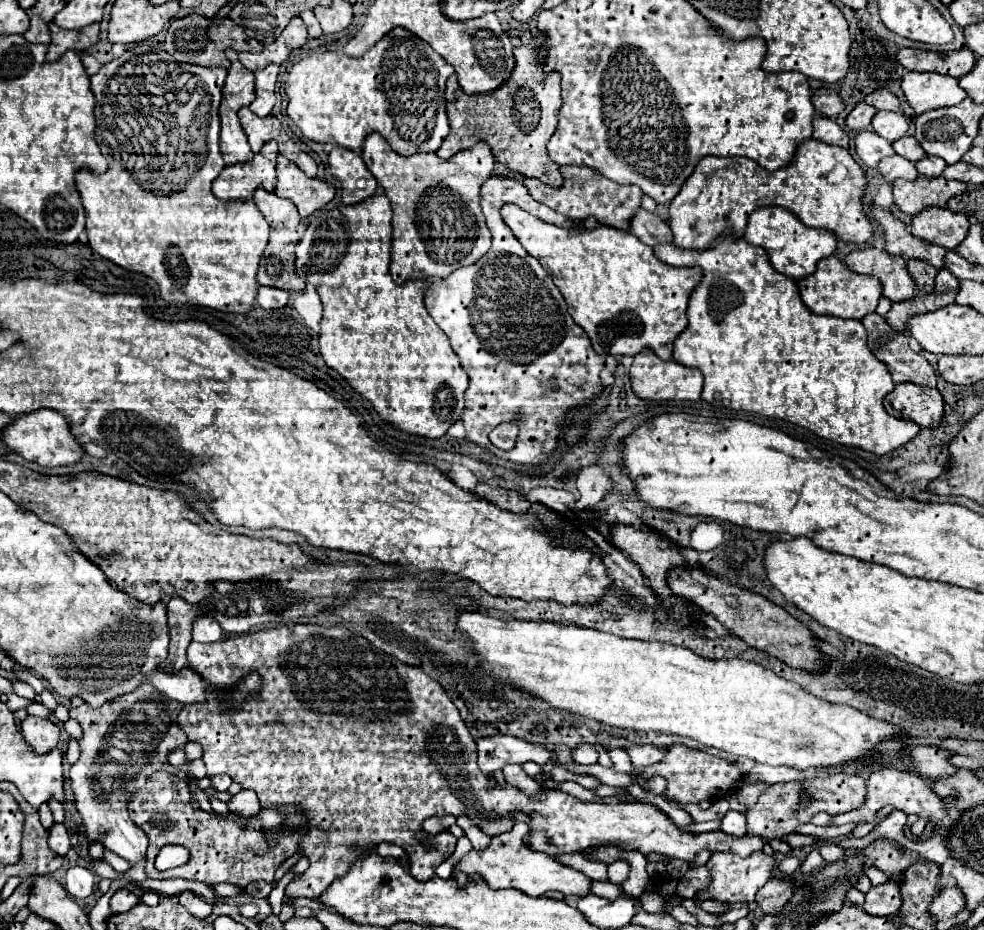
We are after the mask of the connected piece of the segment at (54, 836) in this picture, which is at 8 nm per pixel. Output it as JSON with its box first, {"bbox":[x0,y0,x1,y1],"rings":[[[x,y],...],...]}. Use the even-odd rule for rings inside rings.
{"bbox":[48,823,70,855],"rings":[[[54,823],[50,827],[50,837],[48,837],[48,845],[58,853],[58,855],[66,855],[70,849],[70,835],[66,831],[66,827],[62,823]]]}

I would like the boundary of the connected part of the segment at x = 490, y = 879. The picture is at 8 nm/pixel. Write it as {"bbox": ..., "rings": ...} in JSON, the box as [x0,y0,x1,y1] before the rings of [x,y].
{"bbox":[456,823,592,899],"rings":[[[516,823],[510,831],[500,833],[496,837],[492,837],[490,847],[486,847],[480,855],[472,849],[458,865],[456,869],[472,875],[472,873],[480,873],[486,881],[488,887],[492,889],[504,889],[504,887],[512,887],[512,889],[520,889],[526,895],[532,897],[540,897],[546,891],[560,891],[566,899],[568,897],[586,897],[592,893],[592,879],[588,875],[584,875],[582,871],[576,871],[568,865],[562,865],[556,857],[548,855],[548,853],[540,853],[540,851],[532,851],[526,849],[522,839],[524,839],[524,823]]]}

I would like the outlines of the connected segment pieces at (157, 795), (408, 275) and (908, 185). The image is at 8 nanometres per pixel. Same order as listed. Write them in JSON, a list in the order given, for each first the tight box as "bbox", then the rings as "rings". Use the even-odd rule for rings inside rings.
[{"bbox":[130,771,308,889],"rings":[[[168,771],[154,773],[148,787],[140,789],[130,801],[130,817],[148,835],[148,863],[146,875],[150,879],[174,879],[182,877],[188,881],[204,881],[210,885],[234,883],[242,889],[252,881],[274,879],[274,869],[278,863],[286,861],[298,851],[298,843],[308,835],[308,817],[298,809],[298,805],[278,805],[260,809],[254,817],[240,817],[236,813],[220,815],[206,813],[192,805],[188,779],[178,777]],[[164,845],[182,845],[190,851],[190,859],[170,871],[158,871],[154,859]]]},{"bbox":[362,131,494,279],"rings":[[[374,131],[364,141],[362,159],[392,203],[390,273],[394,279],[442,279],[460,265],[472,265],[490,249],[490,231],[480,209],[480,187],[492,175],[494,155],[484,141],[478,141],[472,149],[464,149],[450,159],[440,159],[436,153],[404,157]]]},{"bbox":[892,177,968,215],"rings":[[[918,177],[914,181],[896,179],[892,183],[894,191],[894,203],[900,207],[900,211],[908,215],[916,215],[918,211],[926,207],[946,207],[948,199],[954,195],[960,195],[968,189],[962,181],[950,181],[944,177]]]}]

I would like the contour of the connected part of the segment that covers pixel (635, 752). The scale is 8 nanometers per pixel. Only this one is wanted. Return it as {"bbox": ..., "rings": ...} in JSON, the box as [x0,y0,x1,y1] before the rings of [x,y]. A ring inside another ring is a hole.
{"bbox":[626,744,665,768],"rings":[[[650,744],[633,745],[626,749],[626,752],[630,756],[634,768],[645,767],[660,762],[665,755],[663,749]]]}

